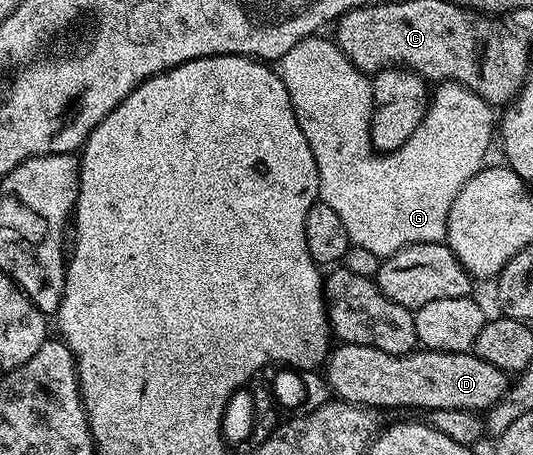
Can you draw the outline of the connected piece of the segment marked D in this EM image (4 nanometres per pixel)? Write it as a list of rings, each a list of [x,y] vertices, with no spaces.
[[[354,343],[334,346],[323,364],[323,374],[330,392],[340,402],[366,409],[421,407],[425,411],[463,409],[485,413],[511,386],[506,372],[487,365],[487,361],[472,353],[414,349],[407,355],[392,355],[378,347]]]

